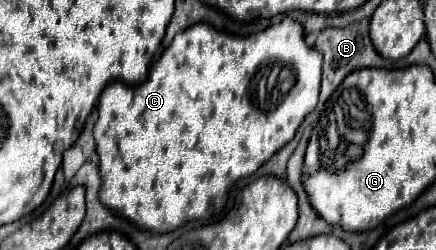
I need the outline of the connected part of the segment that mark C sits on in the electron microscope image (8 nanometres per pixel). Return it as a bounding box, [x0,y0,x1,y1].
[95,18,323,234]

